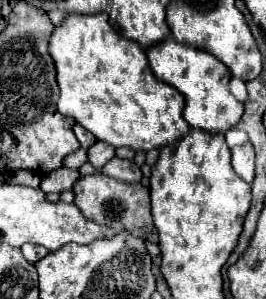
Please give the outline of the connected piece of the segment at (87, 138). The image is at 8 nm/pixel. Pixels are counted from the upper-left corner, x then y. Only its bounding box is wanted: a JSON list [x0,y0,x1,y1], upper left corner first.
[74,123,96,149]

